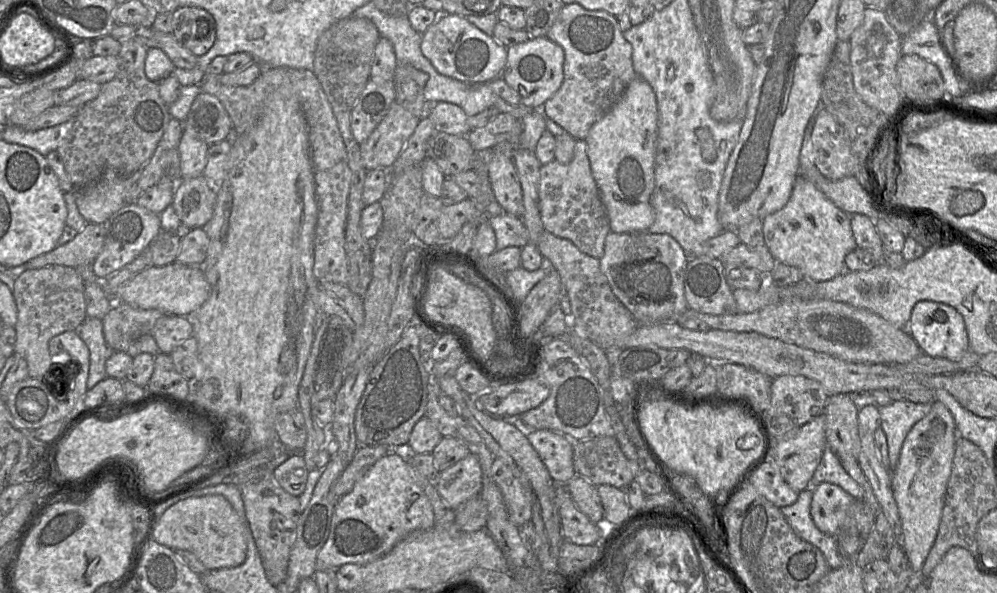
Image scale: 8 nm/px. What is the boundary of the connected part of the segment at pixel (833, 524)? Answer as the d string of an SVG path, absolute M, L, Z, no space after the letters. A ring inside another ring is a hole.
M824 482L813 490L810 508L815 525L824 533L836 536L851 519L855 500L840 486Z

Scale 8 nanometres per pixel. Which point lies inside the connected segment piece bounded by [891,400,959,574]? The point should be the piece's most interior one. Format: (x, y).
(919, 481)

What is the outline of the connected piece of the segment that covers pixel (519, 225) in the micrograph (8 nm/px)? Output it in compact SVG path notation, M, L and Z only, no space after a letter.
M502 211L501 214L490 217L489 223L496 236L495 251L509 246L522 248L529 243L529 233L521 217L513 216Z

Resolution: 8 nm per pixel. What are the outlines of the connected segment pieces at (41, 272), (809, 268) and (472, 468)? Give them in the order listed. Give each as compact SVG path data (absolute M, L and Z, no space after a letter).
M50 265L39 269L27 269L15 278L13 297L17 305L14 353L24 358L28 365L28 377L44 379L51 369L61 365L53 361L49 353L49 341L67 331L76 331L86 319L85 282L79 269L62 265Z
M798 174L791 196L780 210L762 220L765 244L777 262L797 267L803 277L814 281L826 281L846 271L845 257L857 248L851 229L851 214L838 208L812 182Z
M469 453L456 464L439 472L433 483L441 498L455 510L482 489L482 470L478 459Z

